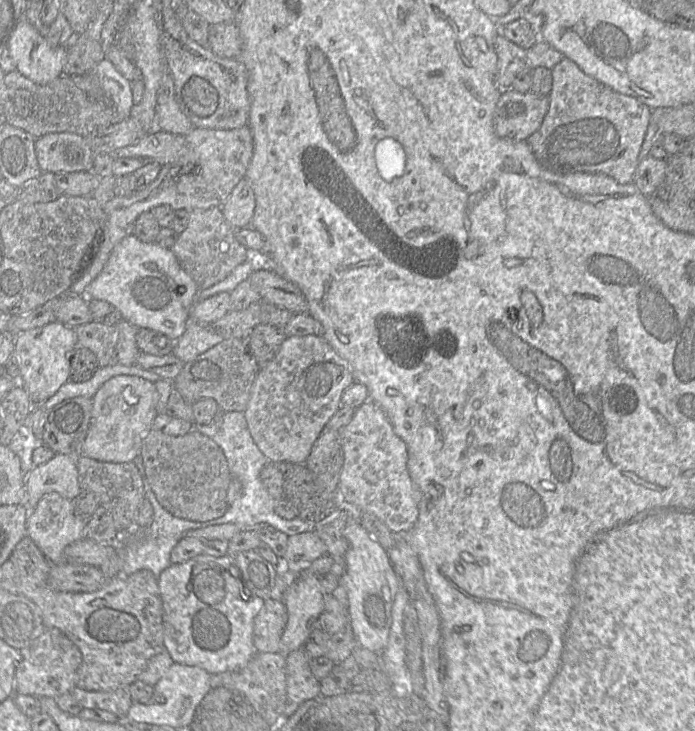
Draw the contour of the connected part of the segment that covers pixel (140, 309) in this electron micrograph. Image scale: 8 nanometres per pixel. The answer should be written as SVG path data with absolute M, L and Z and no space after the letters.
M129 235L114 247L103 270L87 287L85 296L88 300L103 300L112 304L121 313L122 320L136 328L148 328L176 341L187 327L189 312L197 300L198 292L196 283L183 270L172 249L163 248L155 242L142 242L134 235Z

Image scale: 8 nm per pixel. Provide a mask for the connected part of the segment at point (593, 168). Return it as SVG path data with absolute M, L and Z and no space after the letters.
M566 57L551 71L548 111L538 130L526 140L537 161L557 173L602 173L619 184L631 183L652 110L586 75Z

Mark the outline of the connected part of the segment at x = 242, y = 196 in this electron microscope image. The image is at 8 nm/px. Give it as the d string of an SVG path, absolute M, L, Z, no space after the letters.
M245 177L234 187L221 209L226 221L235 230L251 227L255 210L255 197Z

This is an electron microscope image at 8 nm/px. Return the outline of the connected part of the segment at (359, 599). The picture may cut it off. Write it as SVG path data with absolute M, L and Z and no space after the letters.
M350 519L344 529L348 548L344 574L339 578L347 593L350 628L356 643L381 654L388 642L392 624L392 606L399 589L399 577L393 570L388 553L357 521Z

